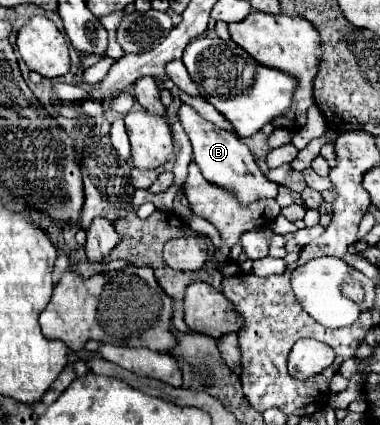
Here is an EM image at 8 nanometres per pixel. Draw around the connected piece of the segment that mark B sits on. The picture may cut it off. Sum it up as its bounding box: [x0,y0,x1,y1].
[178,104,278,204]

